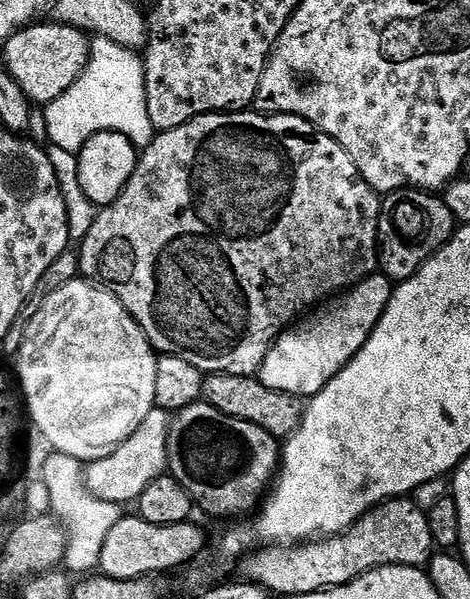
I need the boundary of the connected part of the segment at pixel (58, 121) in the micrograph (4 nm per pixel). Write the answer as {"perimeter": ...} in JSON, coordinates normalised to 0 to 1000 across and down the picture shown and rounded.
{"perimeter":[[[204,62],[194,70],[194,98],[172,129],[121,167],[98,172],[100,224],[126,250],[174,250],[202,224],[234,217],[262,224],[289,247],[311,247],[332,227],[317,200],[304,97],[232,63]]]}

